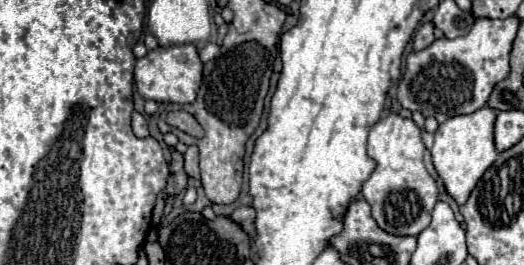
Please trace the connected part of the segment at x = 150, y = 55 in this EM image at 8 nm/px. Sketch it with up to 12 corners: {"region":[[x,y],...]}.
{"region":[[196,45],[156,47],[136,59],[144,99],[194,103]]}

